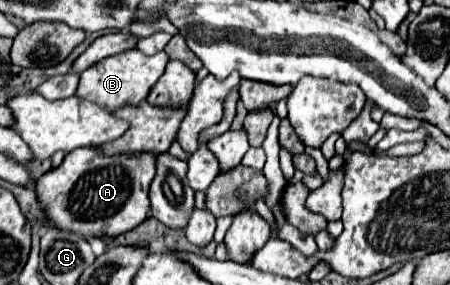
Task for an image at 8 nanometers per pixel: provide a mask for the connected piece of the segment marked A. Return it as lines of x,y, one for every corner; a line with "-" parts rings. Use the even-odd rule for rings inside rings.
83,147
79,151
71,151
65,155
63,163
37,179
37,203
43,209
45,217
53,227
63,231
79,233
83,239
103,237
113,239
121,233
131,231
139,223
147,219
149,213
149,185
155,175
155,155
153,153
137,153
137,155
115,155
105,157
95,147

